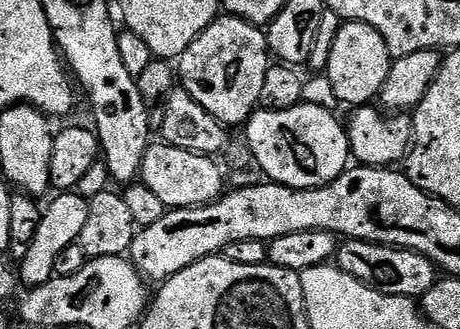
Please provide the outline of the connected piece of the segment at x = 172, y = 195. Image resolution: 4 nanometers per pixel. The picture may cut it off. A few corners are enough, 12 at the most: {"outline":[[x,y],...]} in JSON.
{"outline":[[154,142],[141,183],[166,209],[223,195],[217,159]]}

